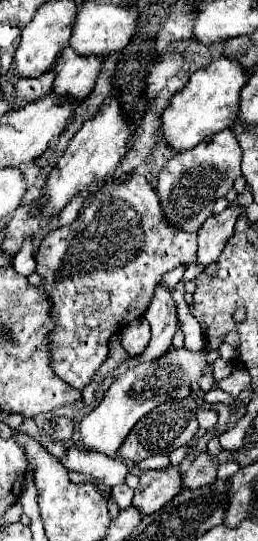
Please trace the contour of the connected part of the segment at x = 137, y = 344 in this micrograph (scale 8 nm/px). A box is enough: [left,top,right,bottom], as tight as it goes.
[120,317,150,357]

